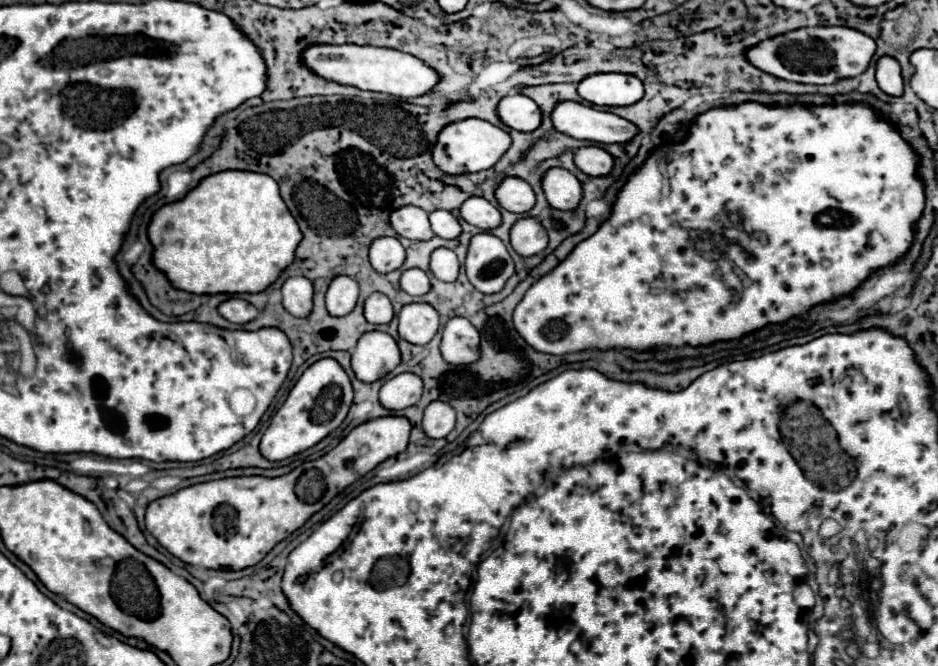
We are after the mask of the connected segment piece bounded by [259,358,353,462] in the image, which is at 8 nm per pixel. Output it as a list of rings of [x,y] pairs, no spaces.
[[[333,358],[317,360],[313,366],[309,366],[301,374],[289,398],[273,416],[259,444],[261,456],[271,462],[277,462],[277,460],[291,458],[299,452],[305,452],[307,448],[321,442],[327,434],[331,434],[345,420],[351,402],[353,402],[351,380],[345,374],[345,370],[339,366],[339,362]]]

